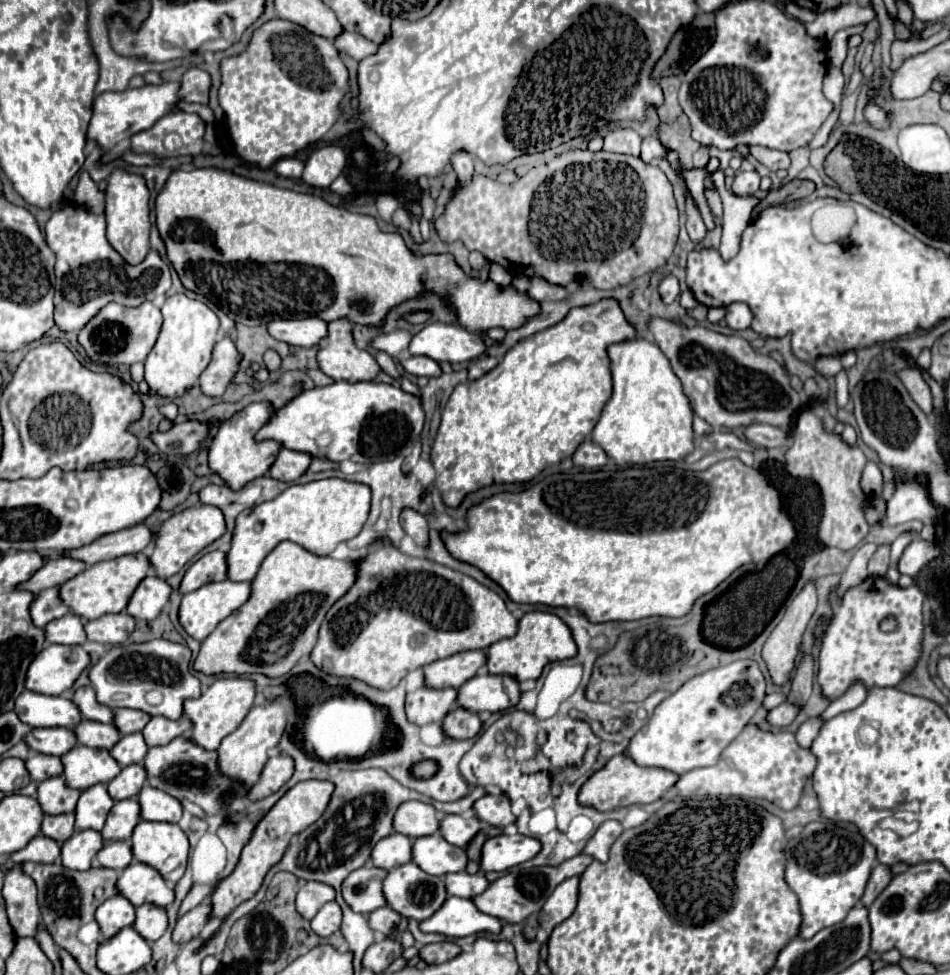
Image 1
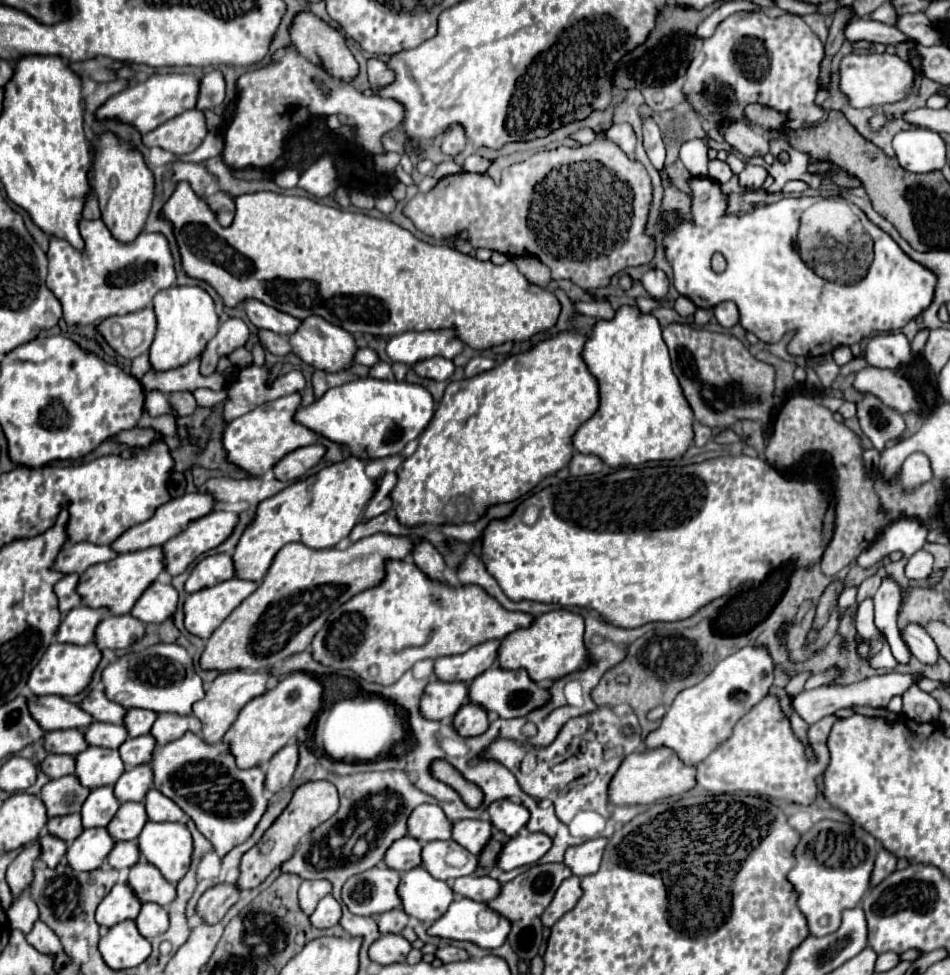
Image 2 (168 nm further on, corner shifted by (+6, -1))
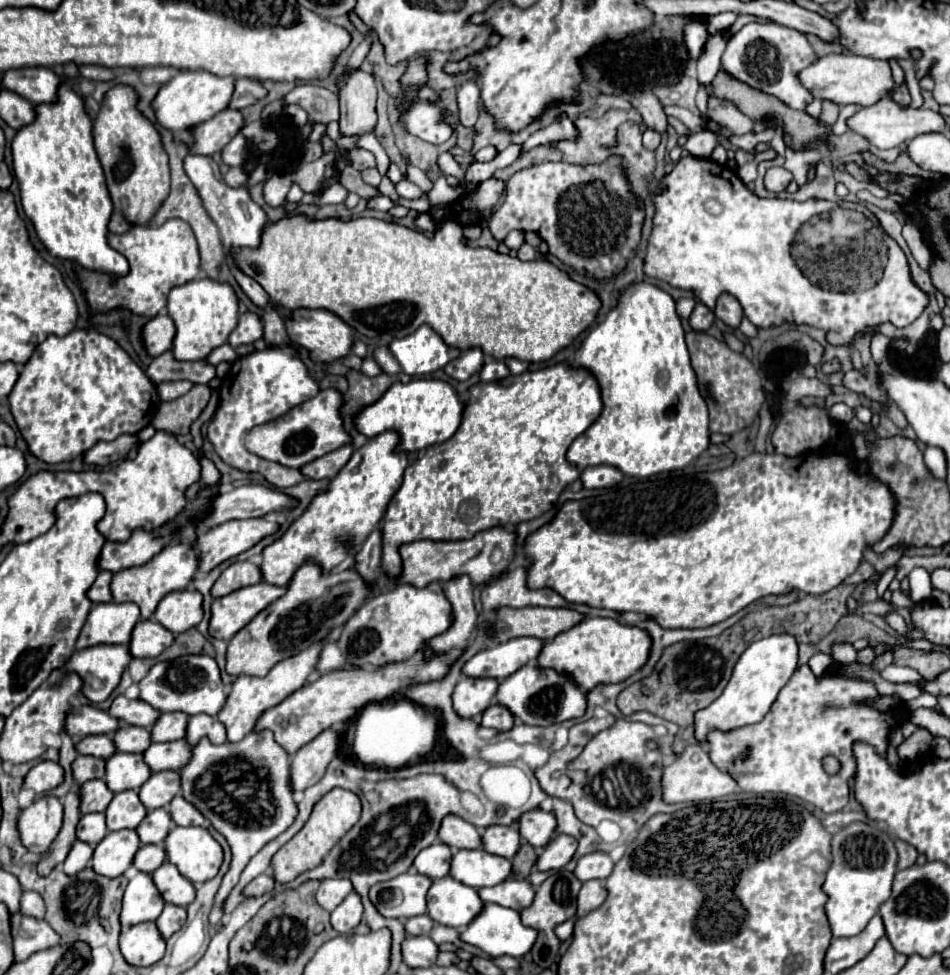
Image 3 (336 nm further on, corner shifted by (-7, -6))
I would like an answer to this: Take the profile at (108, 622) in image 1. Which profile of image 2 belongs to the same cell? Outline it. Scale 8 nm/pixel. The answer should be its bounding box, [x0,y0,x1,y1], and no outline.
[94,614,144,650]

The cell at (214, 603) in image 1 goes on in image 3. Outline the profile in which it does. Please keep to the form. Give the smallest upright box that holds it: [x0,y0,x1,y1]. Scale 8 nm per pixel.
[209,583,287,641]

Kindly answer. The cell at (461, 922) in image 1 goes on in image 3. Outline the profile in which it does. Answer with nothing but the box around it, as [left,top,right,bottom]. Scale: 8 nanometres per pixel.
[461,905,537,957]

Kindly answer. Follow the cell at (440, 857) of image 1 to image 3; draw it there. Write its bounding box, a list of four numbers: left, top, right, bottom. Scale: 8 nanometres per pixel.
[451,849,511,889]

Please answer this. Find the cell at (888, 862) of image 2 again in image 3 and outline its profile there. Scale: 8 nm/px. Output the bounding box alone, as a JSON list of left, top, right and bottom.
[895,839,917,869]

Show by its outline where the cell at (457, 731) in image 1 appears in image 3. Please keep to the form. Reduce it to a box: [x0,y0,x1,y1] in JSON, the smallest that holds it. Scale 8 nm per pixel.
[481,703,515,731]

